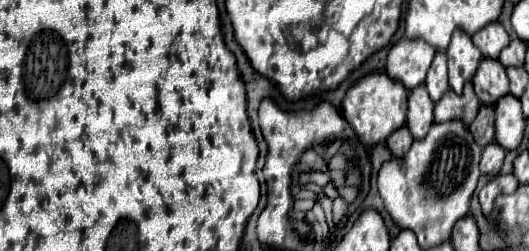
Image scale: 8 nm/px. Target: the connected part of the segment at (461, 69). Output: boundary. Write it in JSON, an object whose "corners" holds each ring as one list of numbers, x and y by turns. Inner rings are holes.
{"corners":[[456,29,446,49,446,57,448,57,450,87,456,89,456,93,462,93,464,83,470,81,478,69,482,53,476,49,470,35,466,35,462,29]]}

